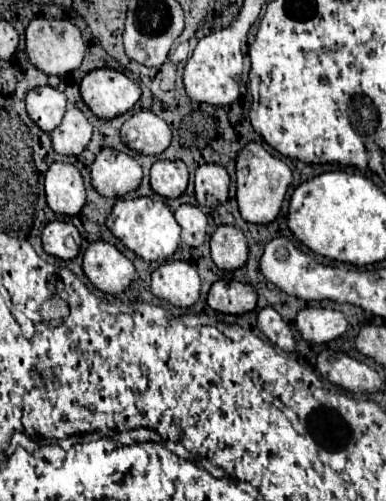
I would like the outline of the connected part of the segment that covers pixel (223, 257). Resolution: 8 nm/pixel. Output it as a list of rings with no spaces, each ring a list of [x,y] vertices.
[[[219,225],[211,235],[211,257],[219,269],[235,271],[247,263],[249,245],[245,235],[233,225]]]

